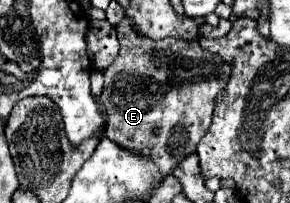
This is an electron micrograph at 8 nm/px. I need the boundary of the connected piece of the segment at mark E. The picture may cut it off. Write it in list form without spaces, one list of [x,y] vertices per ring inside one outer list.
[[[124,17],[118,23],[120,53],[104,71],[102,103],[108,111],[106,137],[126,149],[152,153],[160,165],[162,177],[190,153],[196,151],[198,141],[210,127],[216,97],[230,77],[230,65],[198,43],[198,39],[150,39],[136,31]]]

